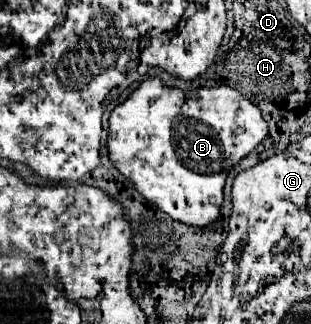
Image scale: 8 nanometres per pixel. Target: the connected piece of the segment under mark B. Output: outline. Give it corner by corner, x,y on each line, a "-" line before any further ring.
153,76
141,82
141,86
111,112
107,150
115,168
151,204
159,206
173,220
203,228
219,218
223,186
229,170
239,164
239,160
245,158
267,136
267,132
269,128
259,108
235,88
217,86
183,92
165,86
157,76

